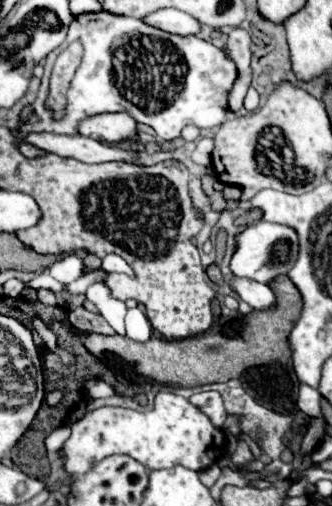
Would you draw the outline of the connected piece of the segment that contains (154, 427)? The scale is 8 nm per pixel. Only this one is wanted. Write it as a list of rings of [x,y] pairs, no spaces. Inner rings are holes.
[[[165,390],[157,392],[155,404],[147,412],[103,406],[87,412],[71,426],[71,430],[71,438],[59,450],[63,468],[71,476],[89,472],[97,462],[113,454],[131,456],[149,470],[173,468],[177,464],[191,470],[203,470],[221,456],[225,446],[225,434],[215,428],[199,408],[195,408],[187,398]]]

